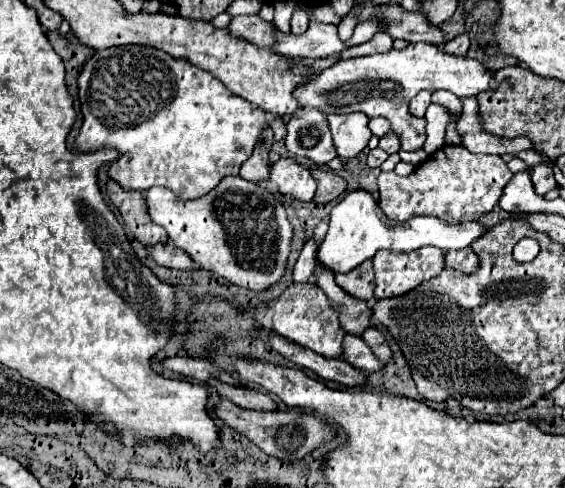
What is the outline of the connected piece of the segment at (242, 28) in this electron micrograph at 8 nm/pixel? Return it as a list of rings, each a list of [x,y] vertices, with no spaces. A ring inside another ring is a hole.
[[[234,16],[228,24],[228,32],[234,38],[242,38],[256,46],[272,46],[272,24],[260,16]]]

